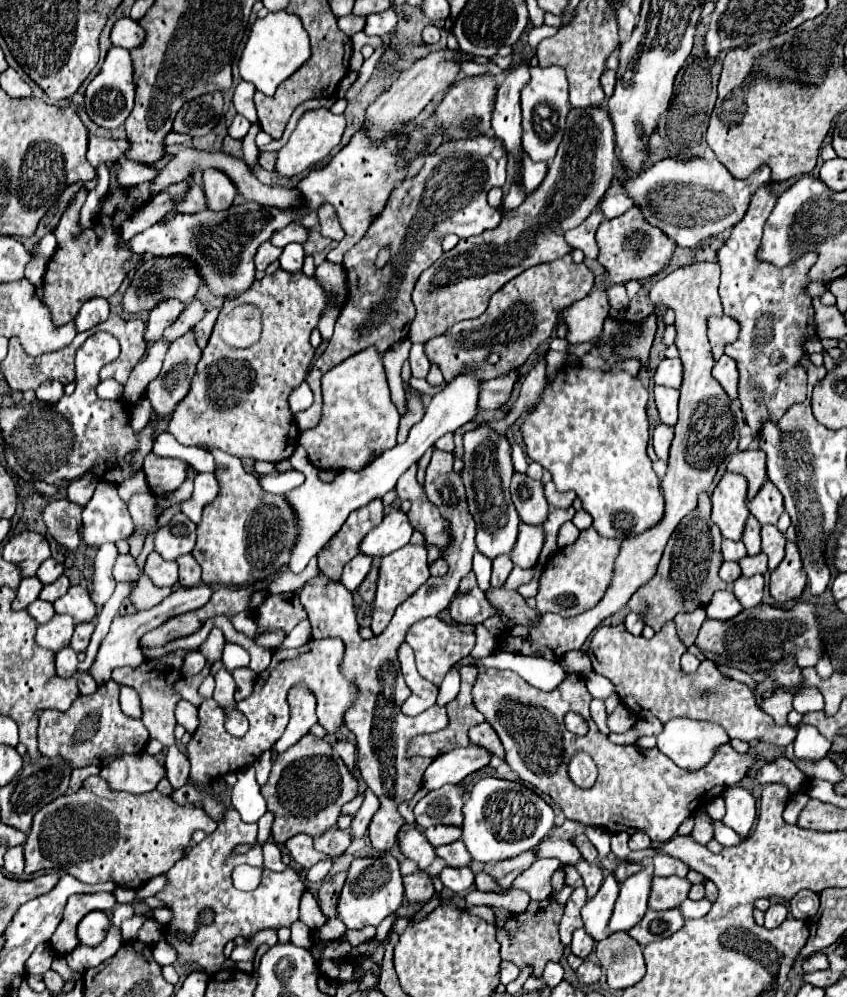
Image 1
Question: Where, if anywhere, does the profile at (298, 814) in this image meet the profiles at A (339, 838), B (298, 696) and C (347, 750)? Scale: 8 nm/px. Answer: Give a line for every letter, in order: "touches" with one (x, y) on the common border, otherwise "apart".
A: touches (324, 830)
B: touches (295, 743)
C: touches (341, 758)

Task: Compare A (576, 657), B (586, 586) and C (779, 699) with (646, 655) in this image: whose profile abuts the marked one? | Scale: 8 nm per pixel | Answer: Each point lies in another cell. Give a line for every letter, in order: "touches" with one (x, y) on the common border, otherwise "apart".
A: touches (590, 661)
B: apart
C: touches (772, 718)

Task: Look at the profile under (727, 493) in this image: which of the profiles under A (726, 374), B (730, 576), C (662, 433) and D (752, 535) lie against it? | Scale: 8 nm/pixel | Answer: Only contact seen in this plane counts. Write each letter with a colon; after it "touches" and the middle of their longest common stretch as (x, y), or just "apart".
A: apart
B: apart
C: apart
D: touches (744, 526)

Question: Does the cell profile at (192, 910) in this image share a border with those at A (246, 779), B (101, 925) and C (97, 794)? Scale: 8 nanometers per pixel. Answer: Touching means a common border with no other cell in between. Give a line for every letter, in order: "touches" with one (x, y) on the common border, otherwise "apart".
A: touches (241, 817)
B: apart
C: touches (176, 862)

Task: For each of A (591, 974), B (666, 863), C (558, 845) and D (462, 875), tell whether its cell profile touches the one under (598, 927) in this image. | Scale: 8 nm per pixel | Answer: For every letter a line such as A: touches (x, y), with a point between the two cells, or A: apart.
A: apart
B: apart
C: apart
D: apart

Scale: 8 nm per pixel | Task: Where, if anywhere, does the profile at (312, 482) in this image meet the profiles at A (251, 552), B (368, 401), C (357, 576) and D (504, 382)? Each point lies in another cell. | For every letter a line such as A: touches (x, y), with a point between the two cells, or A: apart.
A: touches (295, 526)
B: touches (307, 456)
C: apart
D: touches (479, 395)

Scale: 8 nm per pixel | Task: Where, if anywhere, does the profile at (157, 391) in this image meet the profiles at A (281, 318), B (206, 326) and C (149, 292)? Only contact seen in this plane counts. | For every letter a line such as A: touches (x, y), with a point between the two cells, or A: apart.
A: touches (190, 383)
B: touches (195, 340)
C: apart

